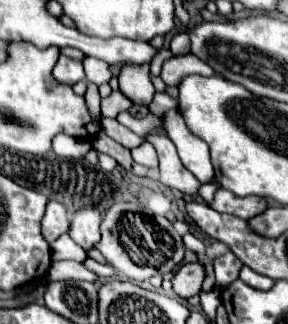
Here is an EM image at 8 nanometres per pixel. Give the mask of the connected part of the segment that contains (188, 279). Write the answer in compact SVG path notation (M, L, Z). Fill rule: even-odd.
M188 263L182 265L174 279L172 279L172 289L178 297L190 299L192 295L198 295L202 289L202 279L204 279L204 269L200 263Z

